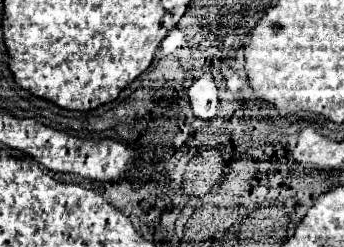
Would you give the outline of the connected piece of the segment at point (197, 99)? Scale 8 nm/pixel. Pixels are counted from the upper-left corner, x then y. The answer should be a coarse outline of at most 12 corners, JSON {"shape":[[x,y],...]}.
{"shape":[[210,72],[188,94],[194,118],[212,120],[218,88]]}

